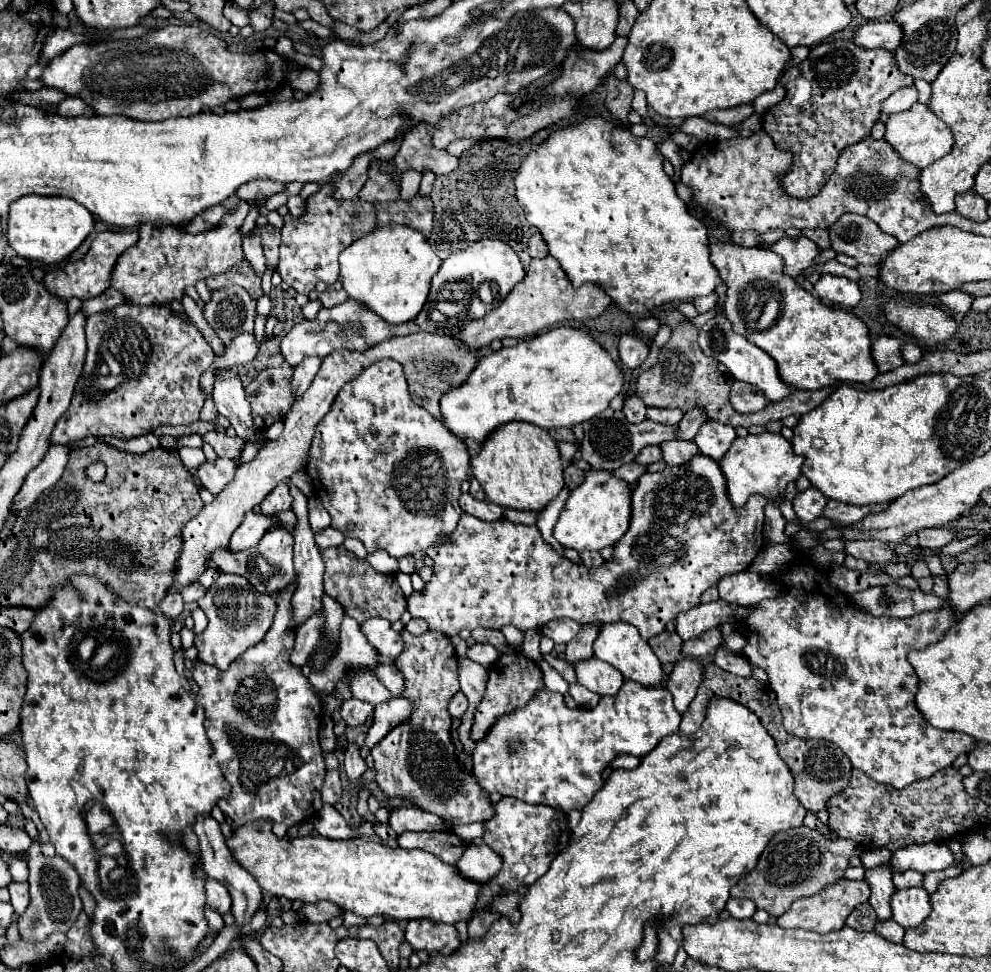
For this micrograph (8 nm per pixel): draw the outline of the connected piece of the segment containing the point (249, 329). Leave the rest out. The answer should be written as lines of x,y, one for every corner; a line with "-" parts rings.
227,287
211,293
211,301
203,309
205,319
225,345
241,333
253,333
255,301
243,287

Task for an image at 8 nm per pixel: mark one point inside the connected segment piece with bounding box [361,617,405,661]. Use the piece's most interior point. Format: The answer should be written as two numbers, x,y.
389,643

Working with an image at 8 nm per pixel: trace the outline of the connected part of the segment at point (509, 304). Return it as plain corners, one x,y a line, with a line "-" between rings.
553,257
545,259
531,259
527,275
521,285
517,285
499,307
489,311
483,319
471,321
465,329
459,331
457,339
469,347
471,351
481,351
495,339
505,339
505,337
527,337
545,329
551,329
557,323
569,321
569,319
593,319
599,317
605,309
609,307
609,297
601,287
585,285
579,289
573,289
565,271
561,271
559,263

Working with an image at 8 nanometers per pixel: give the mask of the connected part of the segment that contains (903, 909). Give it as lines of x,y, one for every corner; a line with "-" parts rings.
923,887
895,891
891,899
891,907
893,907
893,919
903,929
913,929
921,925
925,917
931,913
929,893

